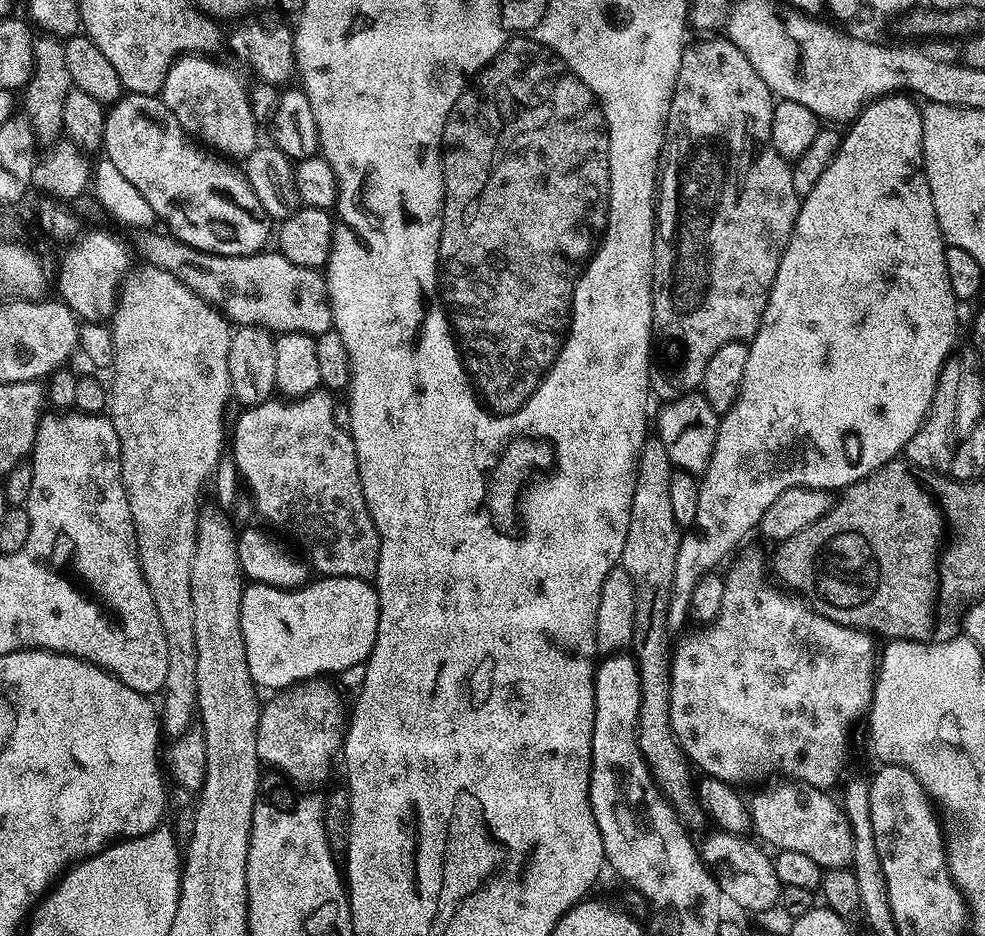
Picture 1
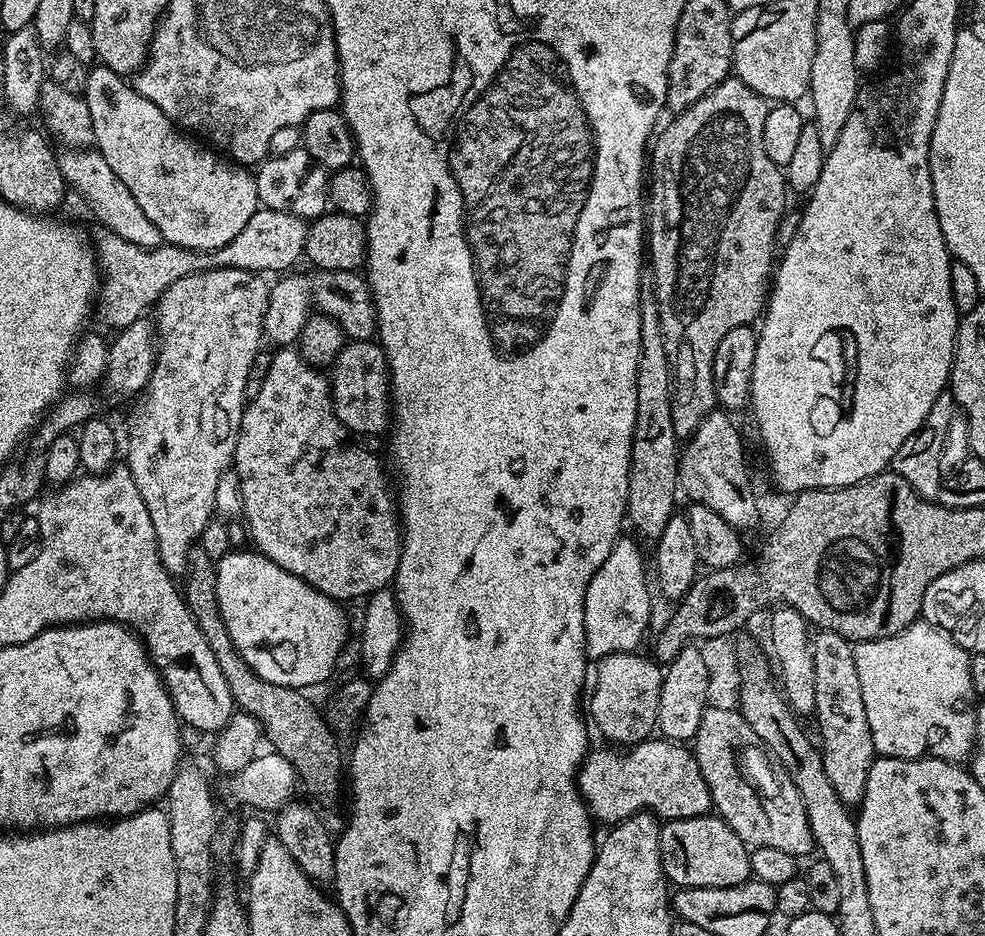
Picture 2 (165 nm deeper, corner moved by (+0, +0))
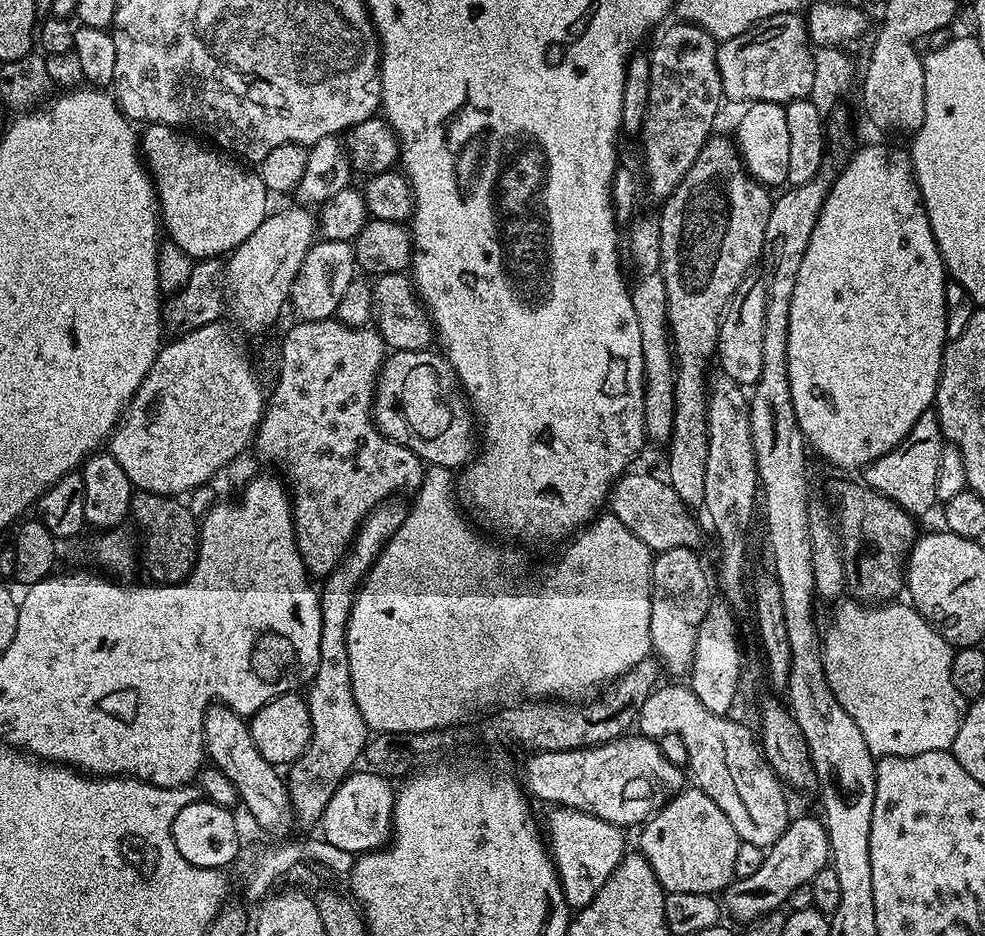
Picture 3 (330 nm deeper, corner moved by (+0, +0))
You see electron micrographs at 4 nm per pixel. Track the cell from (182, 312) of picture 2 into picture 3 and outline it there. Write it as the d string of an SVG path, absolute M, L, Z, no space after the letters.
M307 207L284 208L281 212L269 211L268 216L227 257L222 276L226 281L226 308L248 332L268 328L289 303L294 278L318 239L318 220Z

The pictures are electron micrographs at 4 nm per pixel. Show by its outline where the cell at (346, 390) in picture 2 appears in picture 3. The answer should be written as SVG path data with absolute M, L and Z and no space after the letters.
M393 351L385 359L384 365L380 367L380 377L376 379L376 391L372 397L372 419L383 436L405 444L425 465L460 470L473 459L474 413L460 387L460 381L456 379L456 371L439 351Z

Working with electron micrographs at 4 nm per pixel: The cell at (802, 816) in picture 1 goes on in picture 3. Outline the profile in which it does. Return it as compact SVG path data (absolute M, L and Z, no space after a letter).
M684 682L661 683L652 691L650 698L642 702L635 727L639 735L659 741L668 732L676 732L686 742L688 751L687 771L694 779L695 787L714 798L718 810L730 818L730 826L743 842L769 849L778 842L786 830L790 813L788 800L784 797L785 785L764 759L757 737L744 724L731 720L731 715L711 713L705 701L700 700L691 687Z

